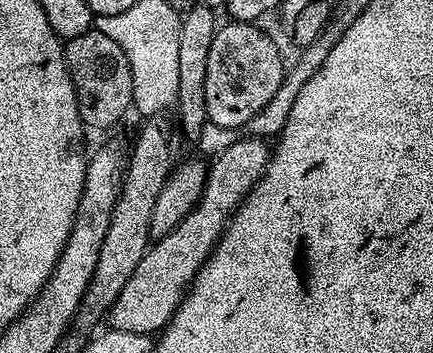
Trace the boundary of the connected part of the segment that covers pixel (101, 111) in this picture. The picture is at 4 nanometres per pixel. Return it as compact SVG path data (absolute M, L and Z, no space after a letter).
M91 28L88 32L69 39L64 49L66 67L74 81L83 127L106 130L109 126L116 125L126 113L131 113L134 105L132 68L128 64L128 56L124 56L124 48L120 48L112 36L104 36L101 28Z

